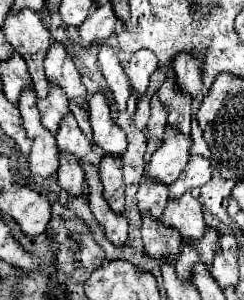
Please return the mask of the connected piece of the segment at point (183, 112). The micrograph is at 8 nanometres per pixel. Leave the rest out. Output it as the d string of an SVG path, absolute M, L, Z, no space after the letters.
M170 61L168 77L166 77L166 81L160 85L158 95L160 95L160 101L170 109L168 125L174 125L174 127L178 127L182 133L188 135L188 133L190 133L190 121L192 121L192 117L190 117L190 103L192 103L192 97L178 91L176 81L174 81L172 61Z

